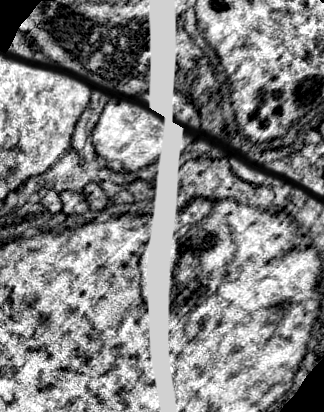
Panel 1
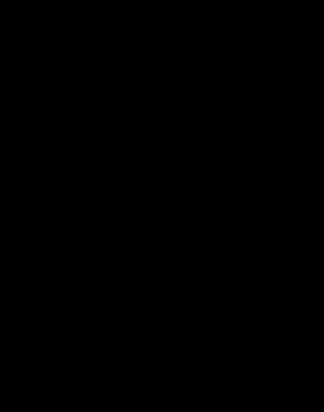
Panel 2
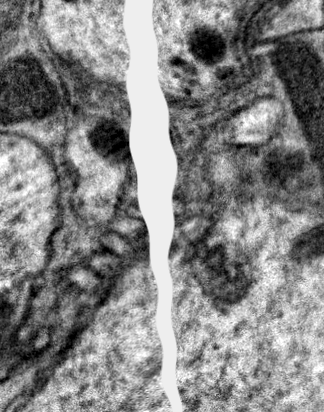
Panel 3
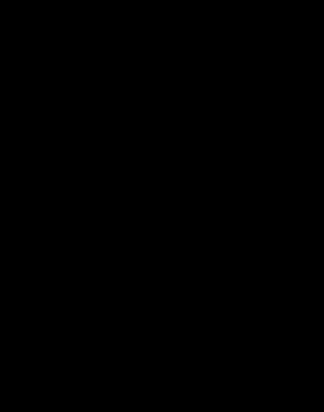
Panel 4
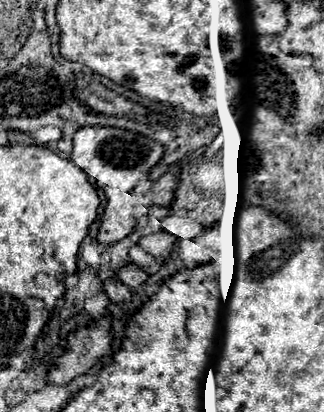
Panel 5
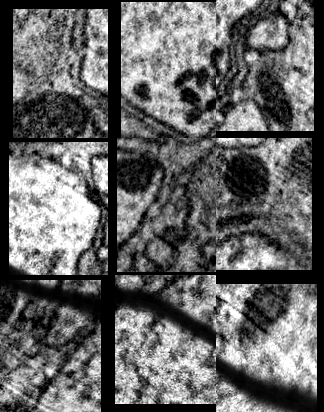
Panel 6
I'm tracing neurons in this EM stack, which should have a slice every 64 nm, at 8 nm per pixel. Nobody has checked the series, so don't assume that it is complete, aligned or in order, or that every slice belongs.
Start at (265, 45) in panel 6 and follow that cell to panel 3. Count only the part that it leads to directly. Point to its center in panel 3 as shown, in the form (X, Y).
(304, 11)

